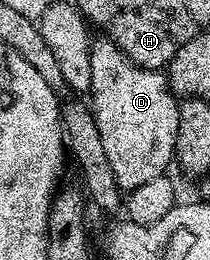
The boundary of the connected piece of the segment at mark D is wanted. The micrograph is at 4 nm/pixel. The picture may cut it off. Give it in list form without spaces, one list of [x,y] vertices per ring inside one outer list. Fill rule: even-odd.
[[[97,37],[92,42],[90,56],[90,109],[98,124],[98,136],[102,136],[102,145],[106,148],[106,160],[114,170],[114,180],[121,191],[127,192],[162,176],[173,165],[178,140],[178,105],[177,95],[173,94],[167,77],[161,71],[147,70],[135,66],[127,56],[116,48],[109,38]]]

